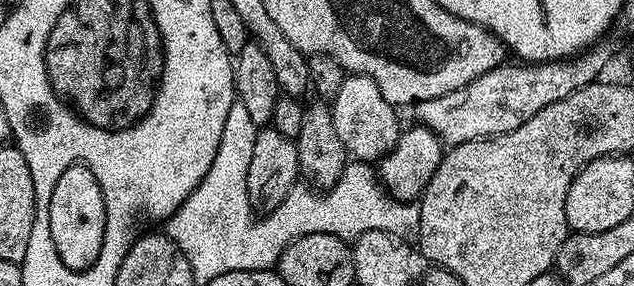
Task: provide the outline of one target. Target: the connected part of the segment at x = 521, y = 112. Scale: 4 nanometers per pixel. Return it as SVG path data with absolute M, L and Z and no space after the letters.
M599 43L572 60L515 64L516 66L502 63L481 74L475 81L463 85L463 89L455 89L443 97L431 97L416 104L416 122L434 131L445 145L456 145L473 141L475 138L483 139L511 132L547 105L566 99L586 84L596 82L602 76L600 73L610 57L611 49L607 43Z

